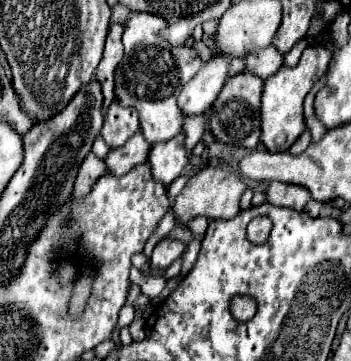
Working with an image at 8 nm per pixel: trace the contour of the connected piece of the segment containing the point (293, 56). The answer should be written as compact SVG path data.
M303 38L299 42L297 42L293 48L284 55L284 65L287 66L295 66L302 55L304 49L308 46L308 42L306 38Z

